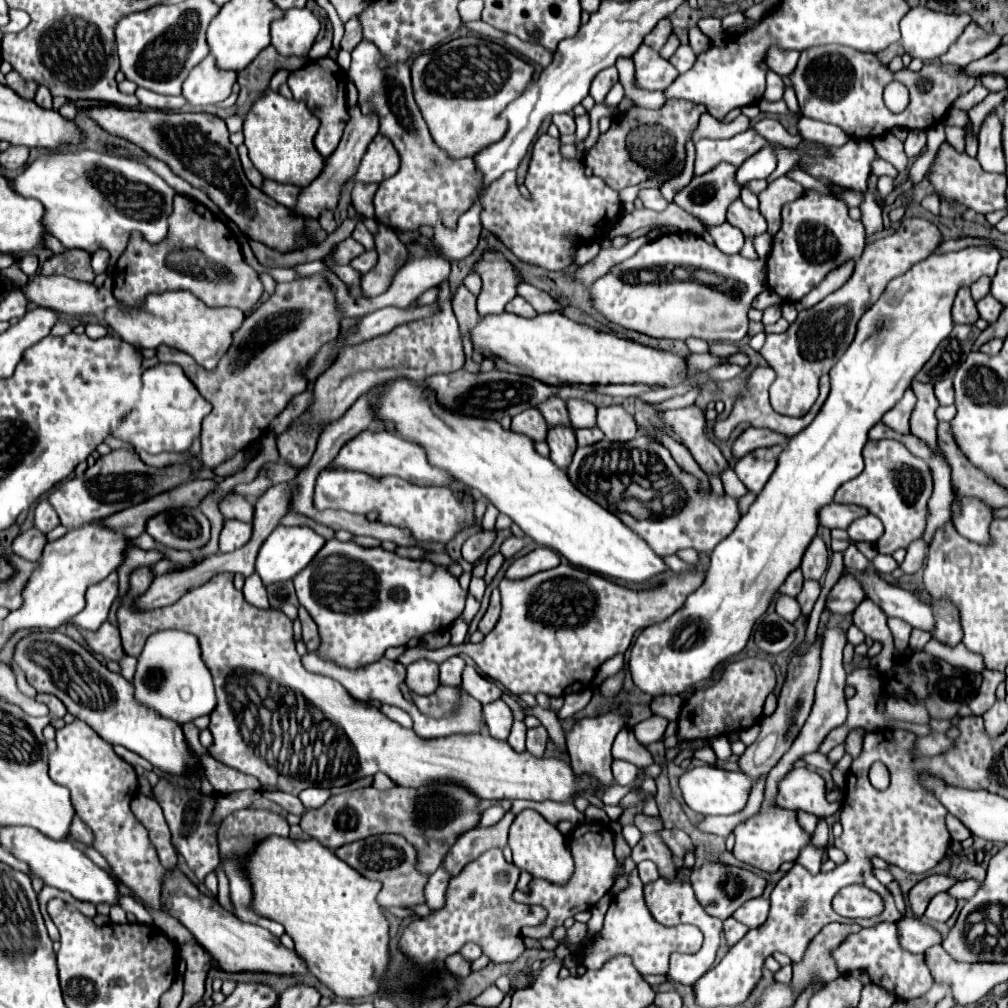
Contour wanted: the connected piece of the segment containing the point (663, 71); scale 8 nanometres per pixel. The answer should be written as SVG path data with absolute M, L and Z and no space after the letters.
M644 44L636 50L632 60L634 60L634 66L636 66L636 72L634 72L636 88L664 90L678 76L676 68L668 60L664 60L660 54L652 52L652 48L648 48Z

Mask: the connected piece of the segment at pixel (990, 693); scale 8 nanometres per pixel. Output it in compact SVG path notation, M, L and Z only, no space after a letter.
M982 670L982 676L984 676L984 680L982 680L982 686L980 686L980 692L968 704L976 716L982 716L994 704L994 700L996 700L996 696L994 696L996 688L1006 678L1004 672L992 672L992 670Z

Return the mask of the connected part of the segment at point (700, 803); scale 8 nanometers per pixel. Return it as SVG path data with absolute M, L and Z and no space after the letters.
M698 766L692 770L686 770L680 776L680 788L682 788L682 796L686 800L686 804L698 812L698 814L710 814L710 816L728 816L728 814L736 814L740 812L750 796L750 788L752 788L752 780L748 776L744 776L742 772L726 772L720 770L716 766Z

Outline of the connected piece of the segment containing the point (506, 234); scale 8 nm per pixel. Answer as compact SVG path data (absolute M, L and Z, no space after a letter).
M542 134L534 144L526 184L530 190L530 198L524 198L518 192L514 172L506 172L488 190L484 190L484 198L482 198L482 204L484 204L482 226L488 232L492 232L498 240L502 240L504 246L510 248L512 254L520 262L534 264L534 266L540 266L540 268L550 270L550 272L564 270L566 266L572 264L570 250L576 250L578 244L588 244L592 240L596 242L596 240L604 238L606 228L610 230L622 216L620 194L616 190L608 188L608 184L604 184L604 180L600 180L598 176L586 176L582 160L564 158L560 154L560 140L552 138L548 134Z

